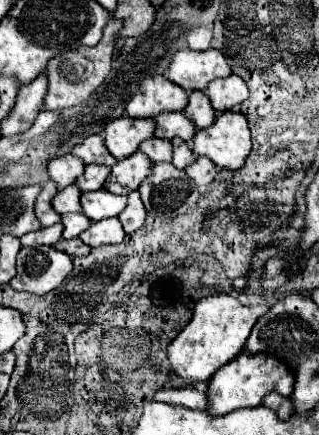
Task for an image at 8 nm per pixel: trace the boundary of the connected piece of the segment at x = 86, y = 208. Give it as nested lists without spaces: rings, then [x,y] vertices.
[[[106,189],[94,193],[82,193],[80,197],[82,213],[90,217],[90,221],[102,221],[108,217],[118,217],[118,213],[126,207],[126,197],[112,195]]]

